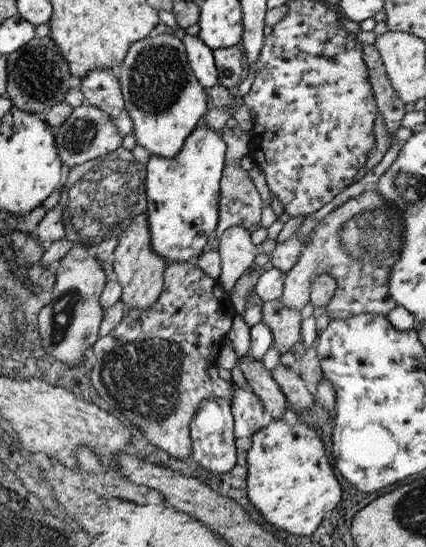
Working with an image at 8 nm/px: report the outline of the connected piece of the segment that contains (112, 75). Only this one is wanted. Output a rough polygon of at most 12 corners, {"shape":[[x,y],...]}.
{"shape":[[110,67],[76,81],[86,102],[107,112],[123,138],[133,124]]}

